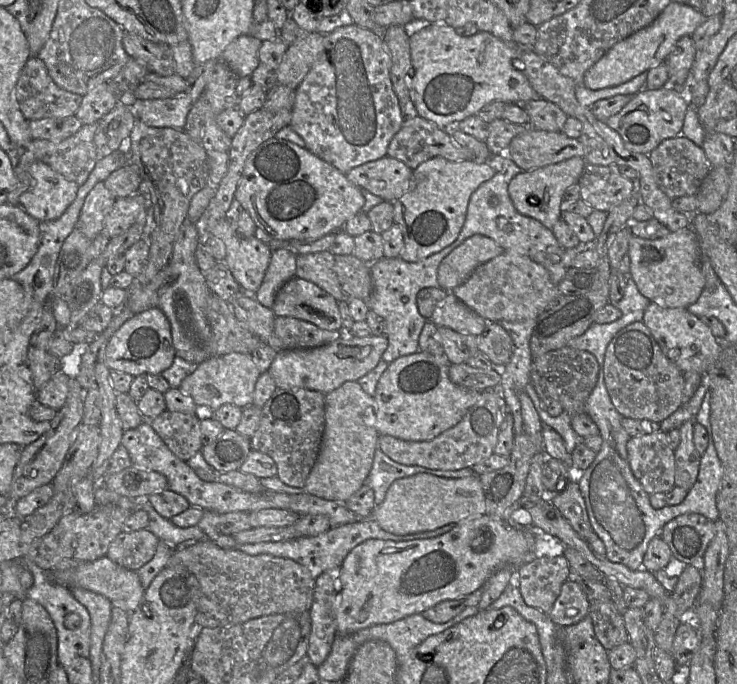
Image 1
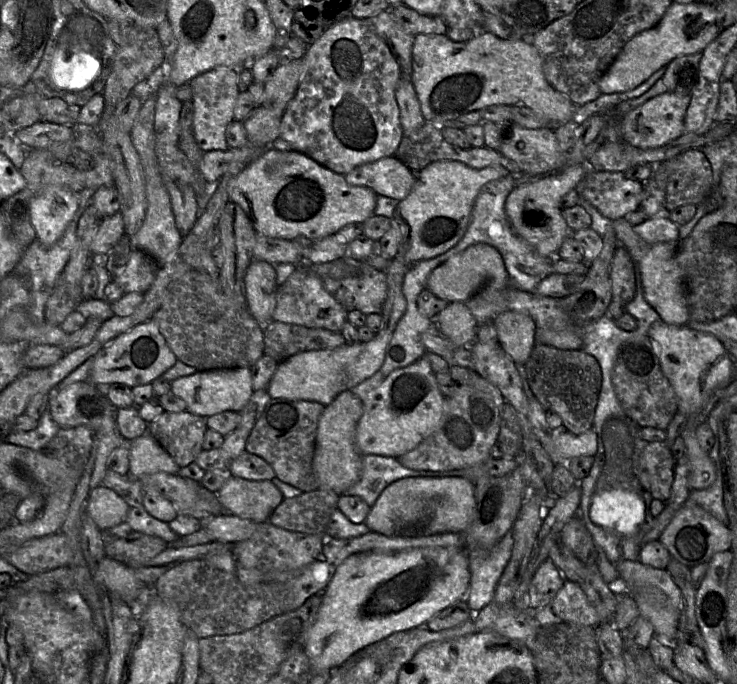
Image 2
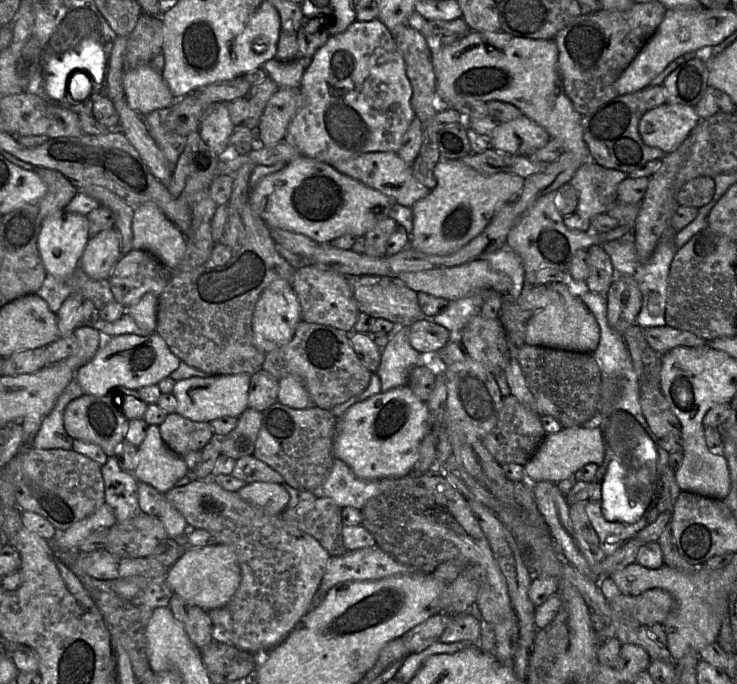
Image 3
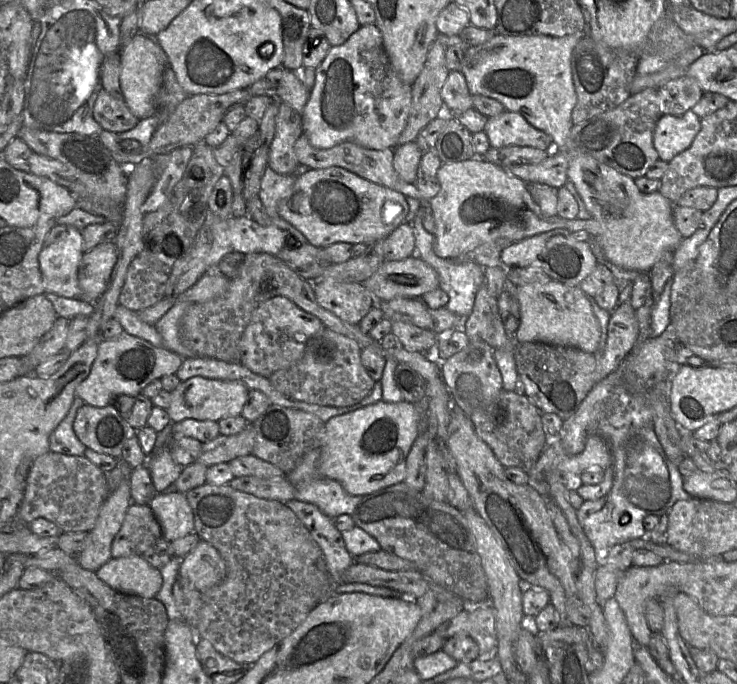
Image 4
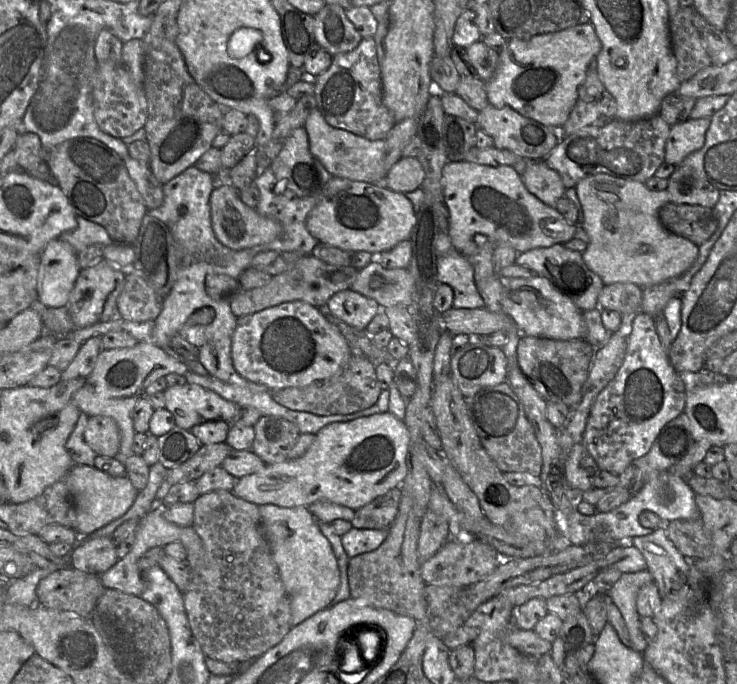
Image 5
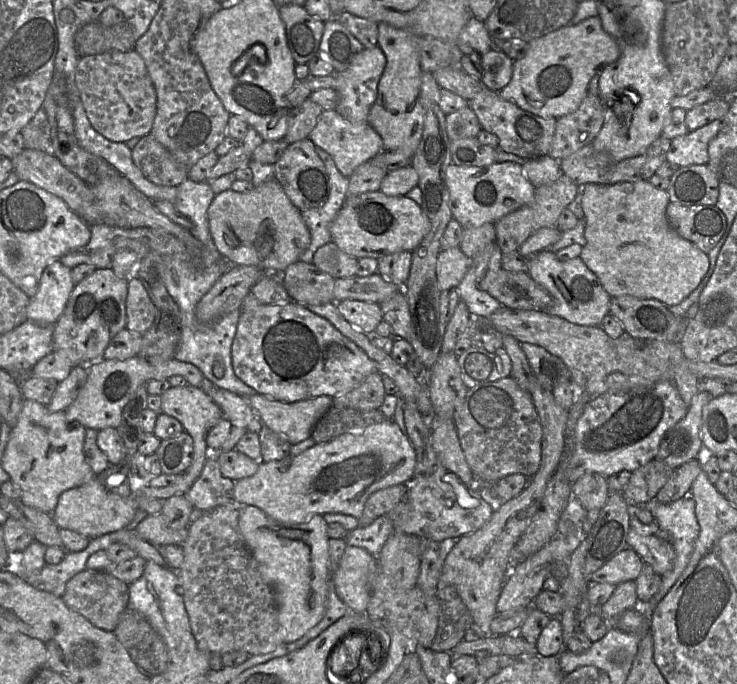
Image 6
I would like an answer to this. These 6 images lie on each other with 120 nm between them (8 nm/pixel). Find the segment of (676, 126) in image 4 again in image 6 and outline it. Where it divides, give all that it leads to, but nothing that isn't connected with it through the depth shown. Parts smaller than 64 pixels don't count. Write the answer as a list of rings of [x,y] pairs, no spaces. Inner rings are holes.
[[[714,120],[698,129],[688,131],[671,140],[666,160],[680,166],[707,164],[708,145],[717,135],[721,120]]]

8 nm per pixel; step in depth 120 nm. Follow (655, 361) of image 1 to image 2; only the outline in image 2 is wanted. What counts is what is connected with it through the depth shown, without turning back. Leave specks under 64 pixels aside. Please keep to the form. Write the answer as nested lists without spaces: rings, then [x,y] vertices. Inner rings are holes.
[[[648,335],[630,339],[619,350],[612,372],[616,396],[625,413],[640,427],[666,430],[678,411],[678,399],[663,374]]]

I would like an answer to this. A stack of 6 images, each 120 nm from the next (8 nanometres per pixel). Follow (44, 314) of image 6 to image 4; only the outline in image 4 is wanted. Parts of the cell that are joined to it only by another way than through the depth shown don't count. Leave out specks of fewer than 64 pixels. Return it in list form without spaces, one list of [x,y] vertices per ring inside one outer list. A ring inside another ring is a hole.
[[[55,224],[47,234],[39,254],[39,267],[45,292],[84,300],[77,276],[84,253],[82,231],[71,225]]]

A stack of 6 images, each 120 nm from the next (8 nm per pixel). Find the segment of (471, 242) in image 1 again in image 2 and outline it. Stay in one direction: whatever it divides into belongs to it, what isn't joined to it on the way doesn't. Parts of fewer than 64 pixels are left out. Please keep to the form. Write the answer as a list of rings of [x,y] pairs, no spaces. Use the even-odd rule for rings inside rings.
[[[476,243],[436,267],[427,279],[426,289],[448,303],[455,301],[465,302],[474,297],[487,282],[507,282],[509,286],[509,273],[505,267],[502,255],[495,247],[486,243]]]

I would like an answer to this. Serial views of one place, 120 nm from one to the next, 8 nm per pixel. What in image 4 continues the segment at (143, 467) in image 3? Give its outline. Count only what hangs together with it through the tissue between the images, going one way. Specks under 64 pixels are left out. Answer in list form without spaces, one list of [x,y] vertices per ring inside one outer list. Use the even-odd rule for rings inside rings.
[[[171,424],[157,433],[155,452],[147,457],[152,483],[157,493],[162,493],[178,479],[182,466],[177,464],[170,455],[167,444],[171,433]]]

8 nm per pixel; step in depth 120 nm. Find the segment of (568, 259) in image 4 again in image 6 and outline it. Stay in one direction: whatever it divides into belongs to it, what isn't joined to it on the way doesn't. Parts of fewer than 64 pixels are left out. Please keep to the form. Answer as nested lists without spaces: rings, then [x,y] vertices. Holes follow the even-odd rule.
[[[542,250],[529,257],[529,275],[551,295],[552,304],[545,311],[551,316],[578,325],[601,326],[603,318],[610,313],[611,296],[580,257],[560,261],[552,251]]]

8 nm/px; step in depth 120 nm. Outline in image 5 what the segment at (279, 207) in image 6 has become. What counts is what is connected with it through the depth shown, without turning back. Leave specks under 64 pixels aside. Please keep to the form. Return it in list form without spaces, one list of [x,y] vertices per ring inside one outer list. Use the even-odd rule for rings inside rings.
[[[230,184],[214,188],[210,196],[210,216],[216,238],[226,247],[243,250],[269,243],[282,234],[281,225],[274,219],[262,216],[256,210],[244,204]]]

